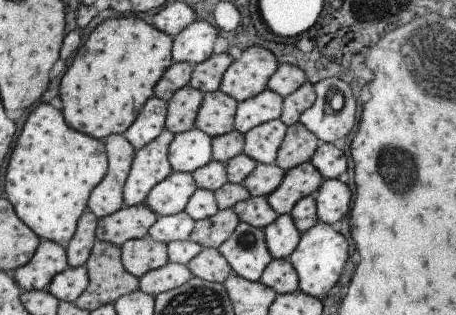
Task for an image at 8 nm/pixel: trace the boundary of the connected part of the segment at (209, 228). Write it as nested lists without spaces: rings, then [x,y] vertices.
[[[232,208],[218,210],[215,215],[194,221],[188,239],[203,248],[215,248],[233,233],[240,222]]]

